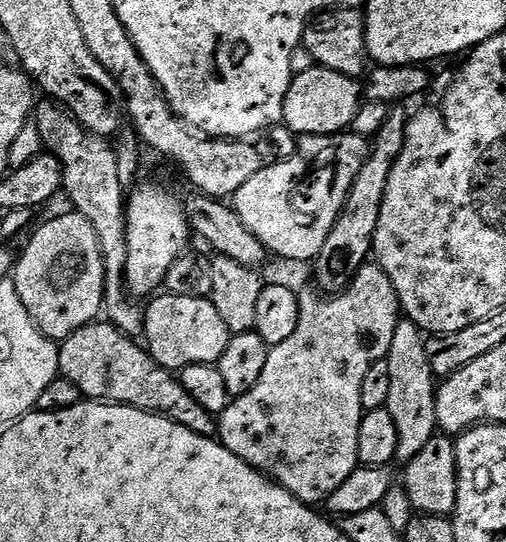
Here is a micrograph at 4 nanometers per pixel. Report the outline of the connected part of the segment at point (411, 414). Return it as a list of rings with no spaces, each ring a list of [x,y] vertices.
[[[404,318],[394,330],[394,342],[390,342],[387,354],[390,366],[390,398],[387,402],[390,418],[394,418],[396,431],[396,460],[407,462],[422,454],[426,442],[438,435],[436,423],[436,390],[438,377],[430,370],[426,354],[426,336],[414,321]]]

